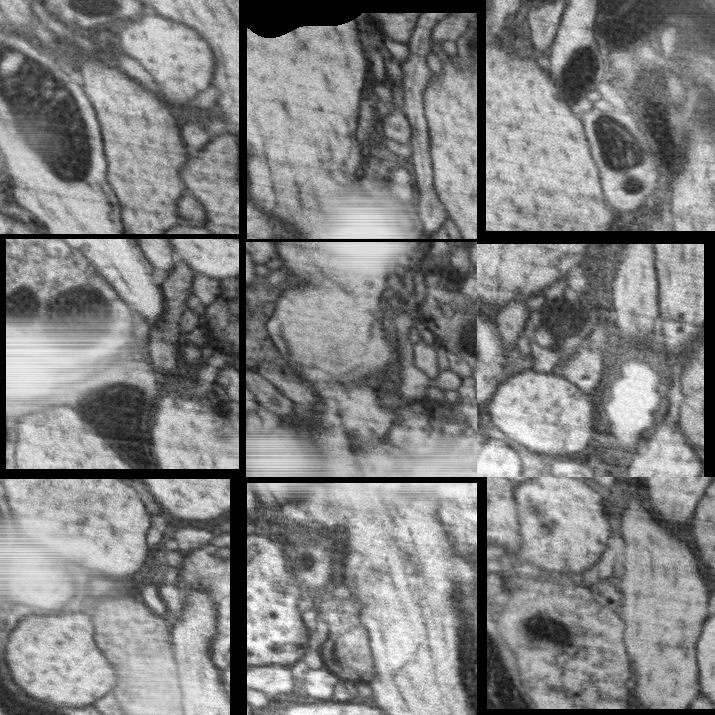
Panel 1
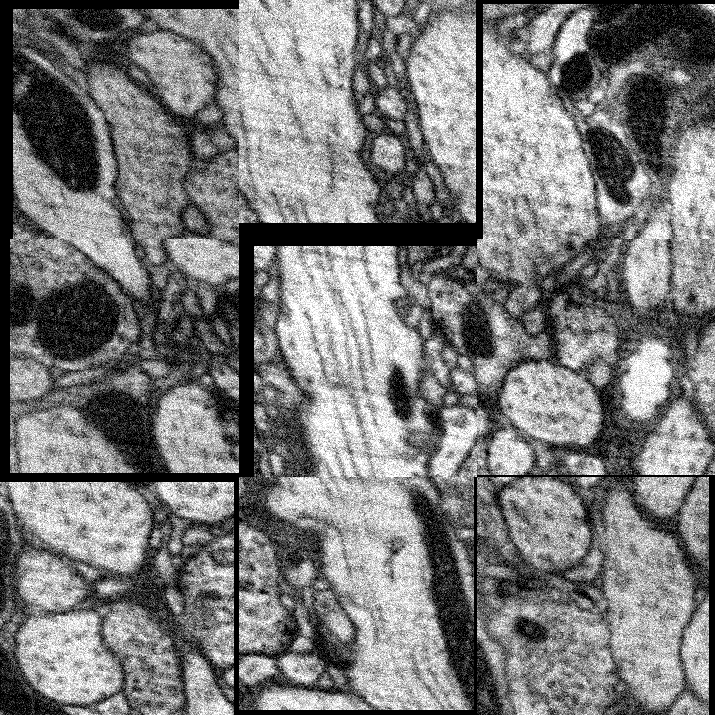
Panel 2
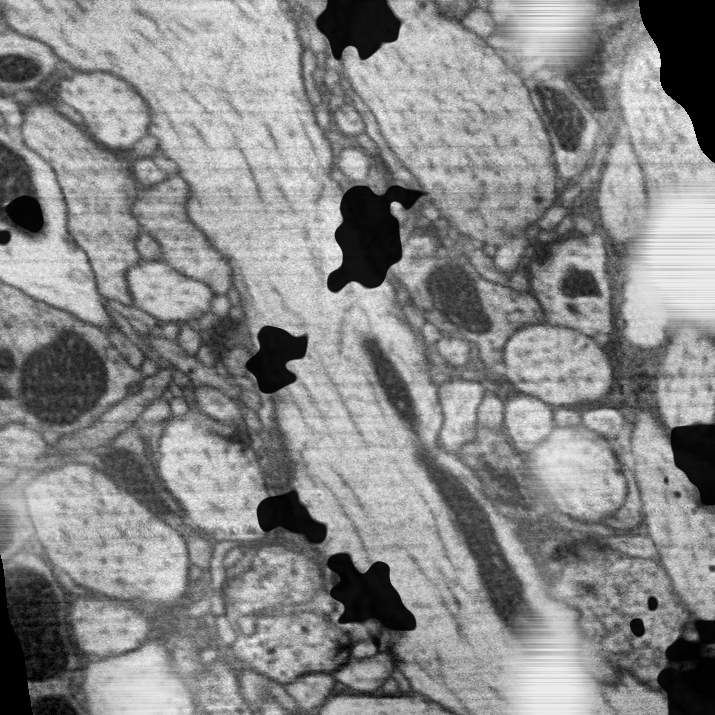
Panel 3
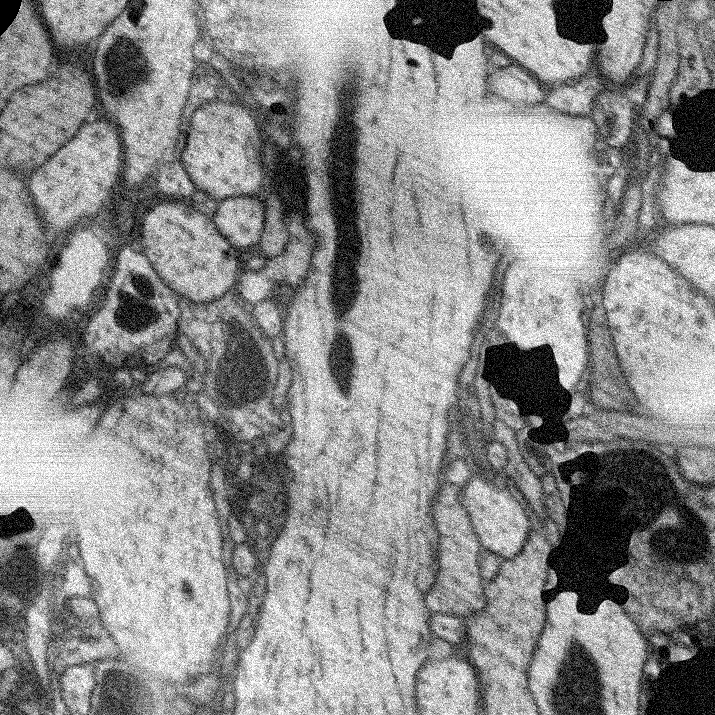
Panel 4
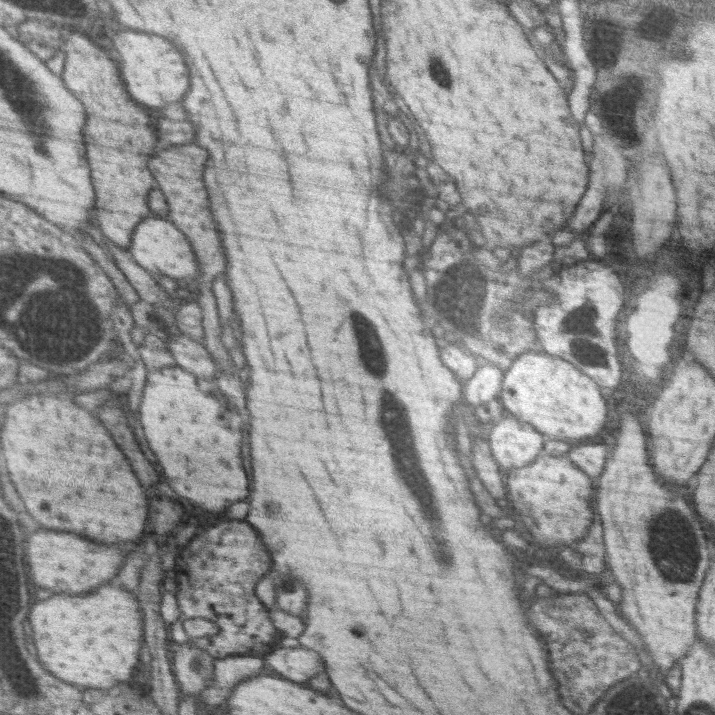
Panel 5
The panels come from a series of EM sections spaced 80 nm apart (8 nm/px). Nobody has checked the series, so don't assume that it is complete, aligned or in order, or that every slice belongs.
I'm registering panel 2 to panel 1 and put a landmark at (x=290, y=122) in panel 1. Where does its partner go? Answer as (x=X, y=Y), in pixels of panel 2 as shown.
(x=281, y=94)

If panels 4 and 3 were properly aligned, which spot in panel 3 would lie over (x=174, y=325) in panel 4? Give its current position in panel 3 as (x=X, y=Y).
(x=532, y=292)

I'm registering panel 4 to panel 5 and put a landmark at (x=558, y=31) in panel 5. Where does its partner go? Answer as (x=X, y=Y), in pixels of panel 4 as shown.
(x=59, y=598)

